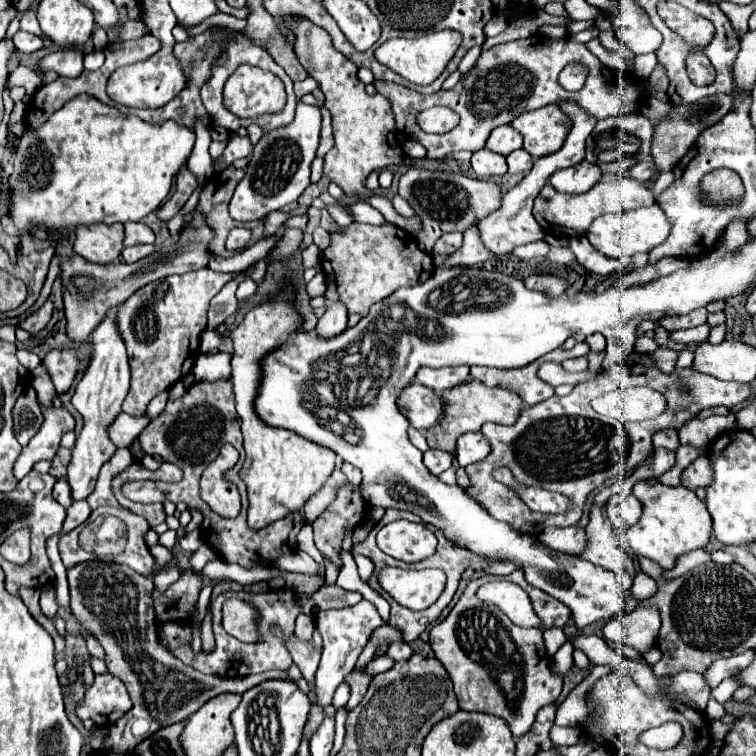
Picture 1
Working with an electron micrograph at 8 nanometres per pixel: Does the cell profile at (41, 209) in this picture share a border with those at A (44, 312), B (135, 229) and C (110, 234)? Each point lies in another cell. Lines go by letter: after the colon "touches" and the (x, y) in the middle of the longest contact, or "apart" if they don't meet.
A: apart
B: touches (132, 221)
C: touches (98, 222)

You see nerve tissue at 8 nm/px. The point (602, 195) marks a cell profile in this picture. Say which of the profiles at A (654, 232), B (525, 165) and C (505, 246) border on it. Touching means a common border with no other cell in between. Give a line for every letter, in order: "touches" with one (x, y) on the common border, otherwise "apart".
A: touches (646, 206)
B: apart
C: touches (532, 209)

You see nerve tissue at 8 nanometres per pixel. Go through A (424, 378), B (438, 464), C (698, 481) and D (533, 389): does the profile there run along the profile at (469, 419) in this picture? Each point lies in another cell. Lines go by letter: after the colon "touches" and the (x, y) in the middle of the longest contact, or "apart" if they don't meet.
A: touches (453, 386)
B: touches (442, 450)
C: apart
D: touches (498, 386)

